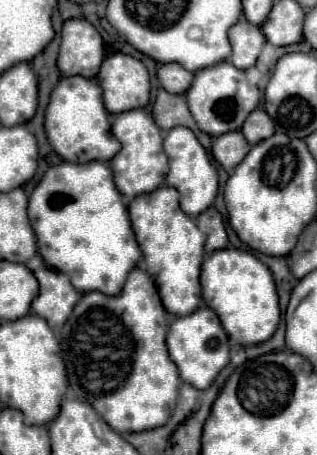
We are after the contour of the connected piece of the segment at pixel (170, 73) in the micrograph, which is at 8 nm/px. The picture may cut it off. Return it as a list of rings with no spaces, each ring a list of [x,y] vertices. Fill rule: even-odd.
[[[166,63],[158,67],[158,81],[168,93],[186,93],[192,83],[192,73],[186,71],[182,65]]]

